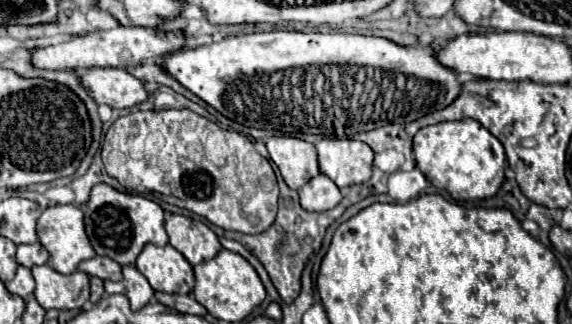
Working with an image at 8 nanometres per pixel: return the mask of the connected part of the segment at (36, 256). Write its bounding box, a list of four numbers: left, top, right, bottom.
[17,243,49,267]

